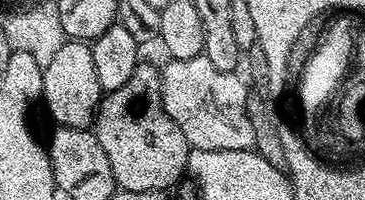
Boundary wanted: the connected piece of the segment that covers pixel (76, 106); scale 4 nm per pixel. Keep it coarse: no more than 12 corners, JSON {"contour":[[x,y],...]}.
{"contour":[[67,39],[42,70],[63,128],[89,129],[103,95],[93,47]]}

